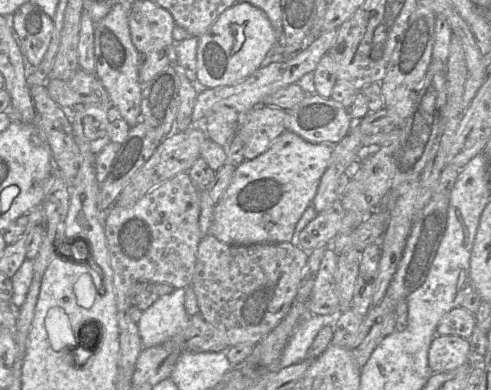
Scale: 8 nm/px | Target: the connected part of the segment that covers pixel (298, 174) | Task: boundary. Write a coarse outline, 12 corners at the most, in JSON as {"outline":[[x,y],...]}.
{"outline":[[290,130],[236,167],[209,234],[292,242],[334,145]]}

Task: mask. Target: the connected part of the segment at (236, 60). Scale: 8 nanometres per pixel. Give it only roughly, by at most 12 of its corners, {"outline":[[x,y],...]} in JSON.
{"outline":[[237,1],[198,37],[200,90],[231,86],[271,57],[277,31]]}

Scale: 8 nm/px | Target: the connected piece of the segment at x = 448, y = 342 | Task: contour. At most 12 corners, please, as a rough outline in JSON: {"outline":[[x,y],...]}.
{"outline":[[436,335],[428,362],[434,373],[473,360],[470,339]]}

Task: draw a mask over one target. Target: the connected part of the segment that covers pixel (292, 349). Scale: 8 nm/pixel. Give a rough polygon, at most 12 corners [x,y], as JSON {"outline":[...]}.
{"outline":[[308,314],[279,359],[279,368],[306,359],[318,332],[335,317]]}

